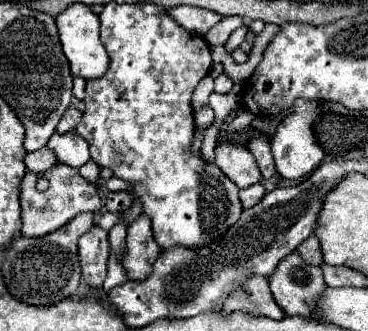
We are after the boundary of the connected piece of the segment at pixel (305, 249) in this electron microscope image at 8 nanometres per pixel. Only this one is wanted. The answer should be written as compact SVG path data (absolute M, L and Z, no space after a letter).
M314 234L308 236L308 242L302 242L302 244L300 244L300 250L296 250L296 252L300 252L300 256L304 258L304 262L308 262L308 264L312 264L312 266L320 266L320 264L322 264L320 244L318 244L318 240L316 240Z

